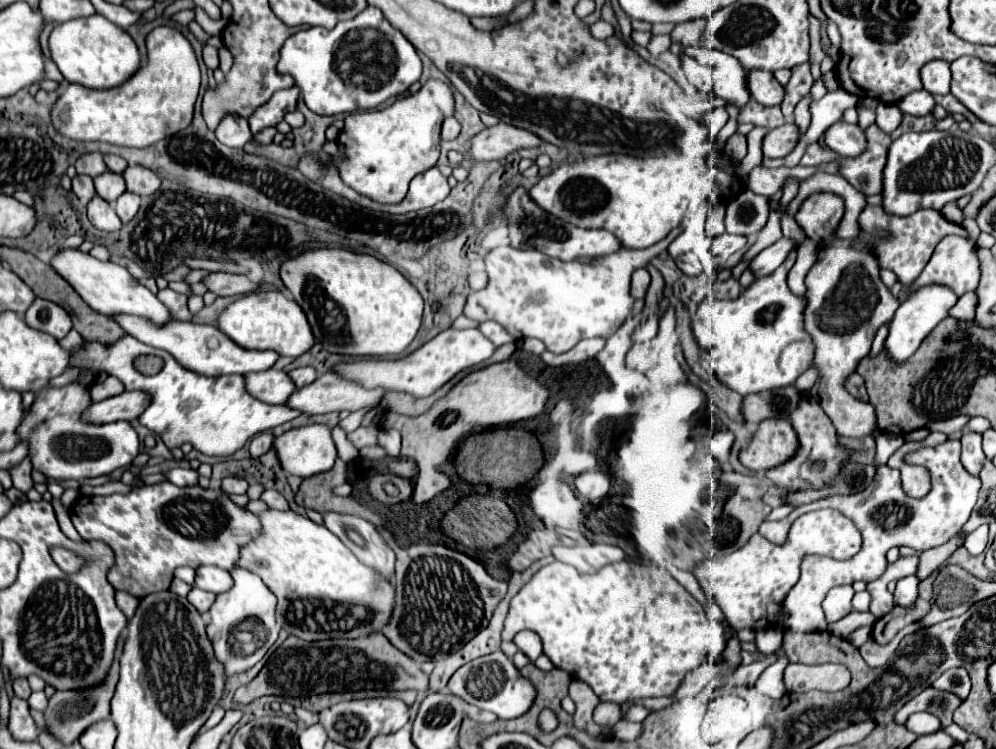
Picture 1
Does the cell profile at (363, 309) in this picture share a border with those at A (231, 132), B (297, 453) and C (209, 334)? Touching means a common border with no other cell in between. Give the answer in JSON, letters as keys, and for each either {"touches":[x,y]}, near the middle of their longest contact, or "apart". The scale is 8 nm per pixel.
{"A":"apart","B":"apart","C":"apart"}

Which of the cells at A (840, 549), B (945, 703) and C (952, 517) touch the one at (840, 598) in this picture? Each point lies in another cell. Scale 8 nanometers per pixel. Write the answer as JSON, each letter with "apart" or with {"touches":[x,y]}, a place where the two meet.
{"A":"apart","B":"apart","C":{"touches":[826,596]}}

